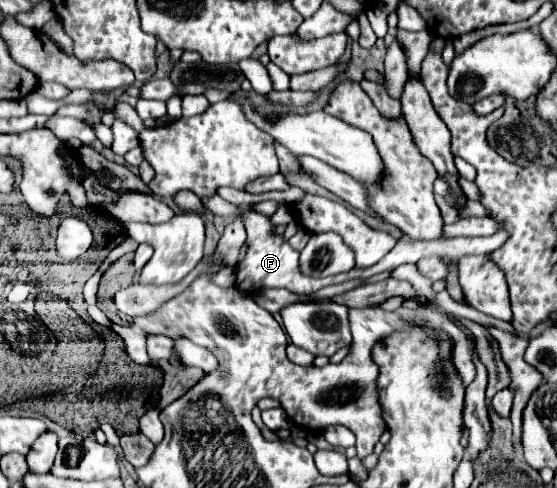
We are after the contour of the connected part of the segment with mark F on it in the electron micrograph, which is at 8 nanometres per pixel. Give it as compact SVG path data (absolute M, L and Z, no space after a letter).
M211 195L211 197L203 197L203 207L209 209L213 215L221 215L221 217L241 217L245 221L245 229L247 229L247 257L243 259L241 267L237 269L237 287L247 291L247 293L255 293L263 287L285 287L293 293L299 295L307 295L307 293L315 293L325 285L333 285L333 283L343 283L345 281L345 273L343 275L335 275L335 277L307 277L301 275L299 271L299 255L297 251L281 239L281 235L273 235L273 225L269 221L269 217L259 215L255 211L243 211L233 203L227 203L225 199L221 199L219 195Z

